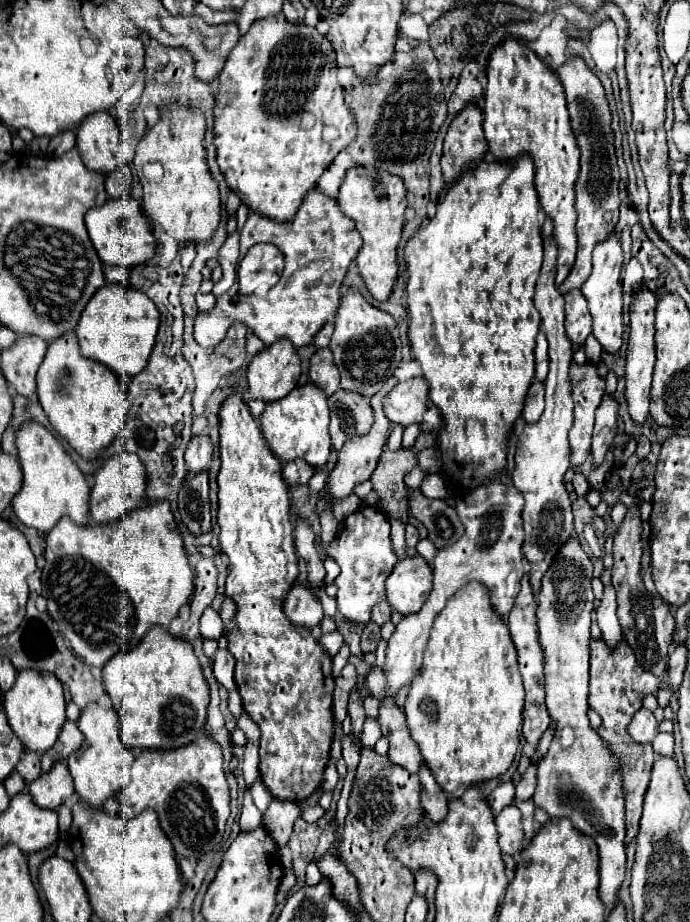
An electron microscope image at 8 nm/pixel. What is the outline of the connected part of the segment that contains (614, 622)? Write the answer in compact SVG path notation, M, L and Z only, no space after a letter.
M605 584L605 590L603 590L603 598L601 598L601 606L597 608L597 624L601 628L601 634L603 634L603 640L605 644L613 650L621 640L623 640L623 630L621 630L621 624L619 624L619 618L615 614L615 608L617 608L617 602L615 602L615 590L611 584Z

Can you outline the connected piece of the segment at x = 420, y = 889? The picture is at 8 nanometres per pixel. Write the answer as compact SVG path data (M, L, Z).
M415 872L415 888L419 896L425 896L427 900L435 898L435 888L437 888L435 872Z

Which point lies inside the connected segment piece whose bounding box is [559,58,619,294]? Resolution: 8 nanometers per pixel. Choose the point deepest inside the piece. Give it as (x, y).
(597, 187)

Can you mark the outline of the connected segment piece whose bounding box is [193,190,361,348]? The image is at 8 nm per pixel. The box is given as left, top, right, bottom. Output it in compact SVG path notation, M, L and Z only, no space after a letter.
M311 190L295 220L279 224L257 212L251 212L241 230L241 250L249 250L259 242L269 242L283 252L285 268L277 286L267 296L243 296L237 290L237 282L217 298L217 304L209 312L199 312L195 318L195 342L203 348L217 346L227 328L233 322L243 322L265 344L273 344L279 338L289 338L295 348L311 344L321 326L335 316L341 298L341 284L347 274L347 266L355 260L361 236L355 222L347 218L335 198L323 196L319 190Z

